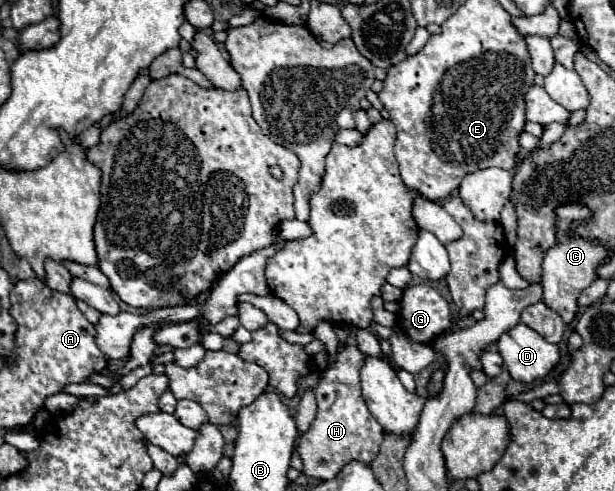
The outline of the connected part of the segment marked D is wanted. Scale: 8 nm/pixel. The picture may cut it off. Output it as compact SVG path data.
M517 324L503 332L501 340L497 340L497 348L511 378L525 384L547 376L561 358L555 344L549 344L525 324Z

